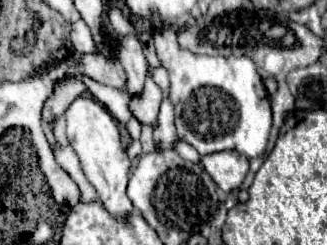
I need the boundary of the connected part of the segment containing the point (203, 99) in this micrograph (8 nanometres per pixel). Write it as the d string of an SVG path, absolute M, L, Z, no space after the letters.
M171 29L155 31L153 39L157 57L171 79L169 97L175 105L177 137L193 145L201 155L225 149L237 149L249 159L263 155L271 131L271 103L255 61L233 55L195 55L177 43L177 35Z

